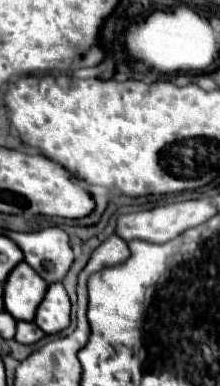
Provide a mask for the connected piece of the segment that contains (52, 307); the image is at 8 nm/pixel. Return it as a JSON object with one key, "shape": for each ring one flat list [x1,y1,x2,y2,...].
{"shape":[[61,282,49,284,45,298,37,308,35,324,45,334,57,334,69,326,69,312,71,312,71,304,63,284]]}

